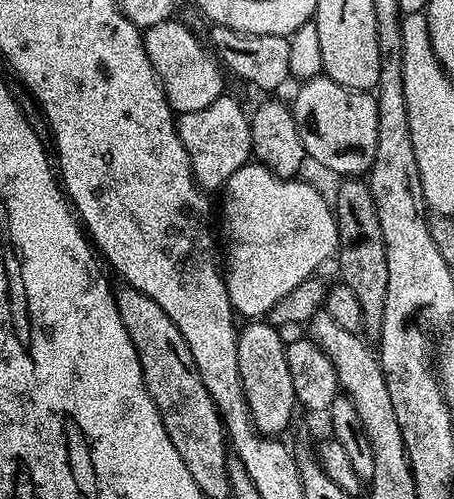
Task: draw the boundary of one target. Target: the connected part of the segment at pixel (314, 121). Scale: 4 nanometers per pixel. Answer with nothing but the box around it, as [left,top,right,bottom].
[289,74,378,178]

